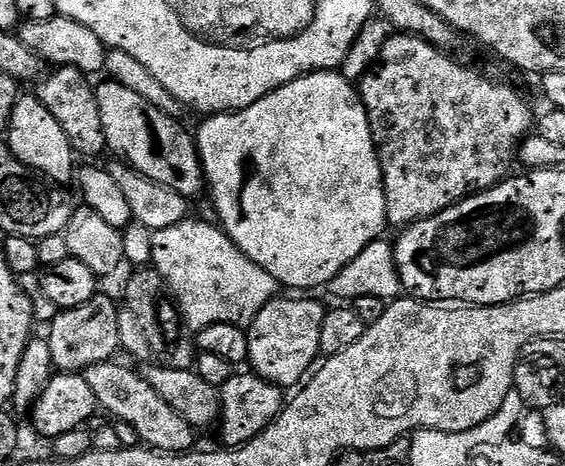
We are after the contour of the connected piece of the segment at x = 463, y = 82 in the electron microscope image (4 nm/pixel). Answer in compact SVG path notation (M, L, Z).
M405 33L391 34L391 39L378 51L378 60L374 63L374 68L363 77L360 82L360 94L364 101L364 109L368 113L368 125L372 129L372 137L376 145L376 153L380 161L380 169L384 177L384 197L386 198L386 221L391 228L405 229L414 223L424 221L452 205L456 205L461 199L467 199L479 191L486 191L490 187L495 187L503 179L511 174L510 162L513 164L516 159L516 148L527 135L531 134L536 123L536 111L530 108L530 103L513 87L510 83L497 83L494 79L489 79L482 71L477 71L474 67L469 67L466 63L461 63L458 59L453 59L453 54L434 47L428 41L424 41L415 35Z

